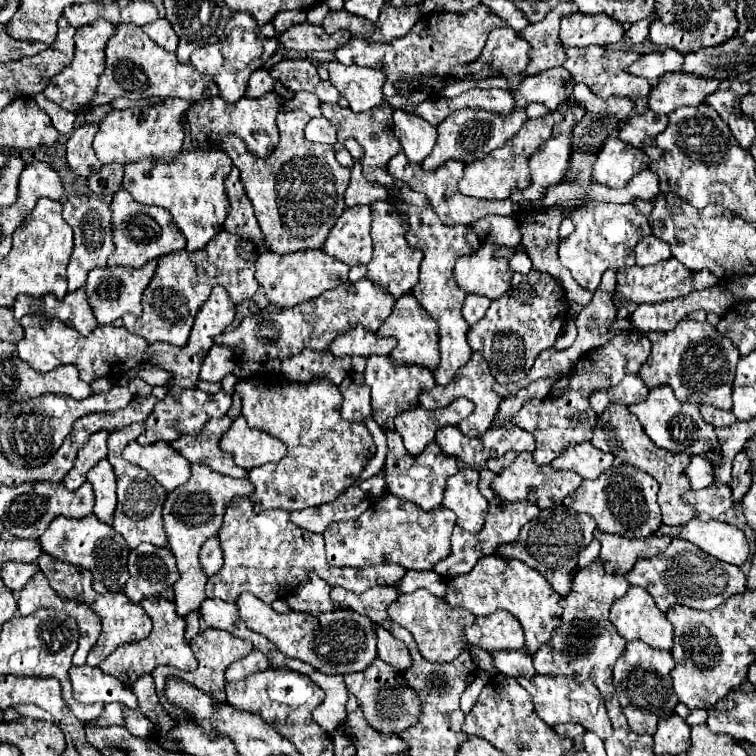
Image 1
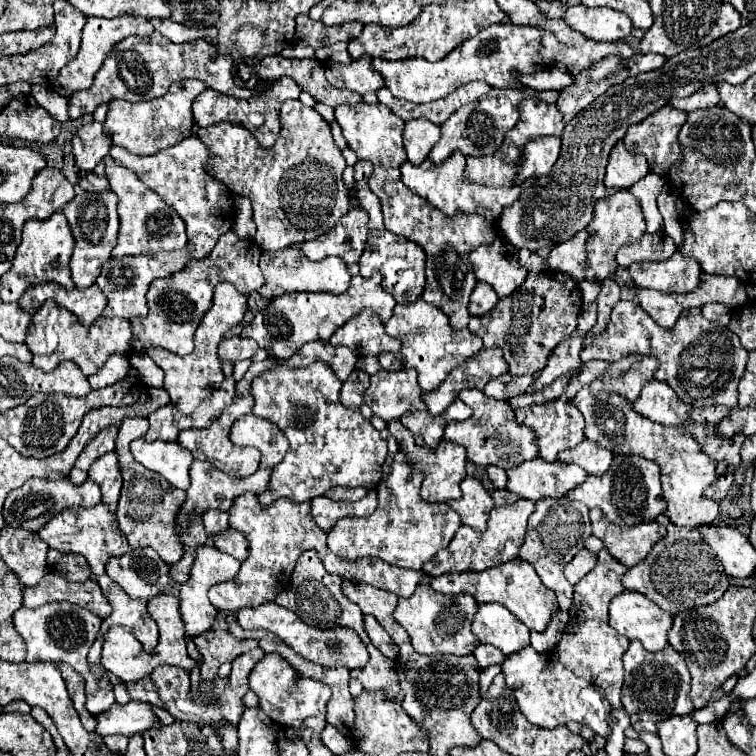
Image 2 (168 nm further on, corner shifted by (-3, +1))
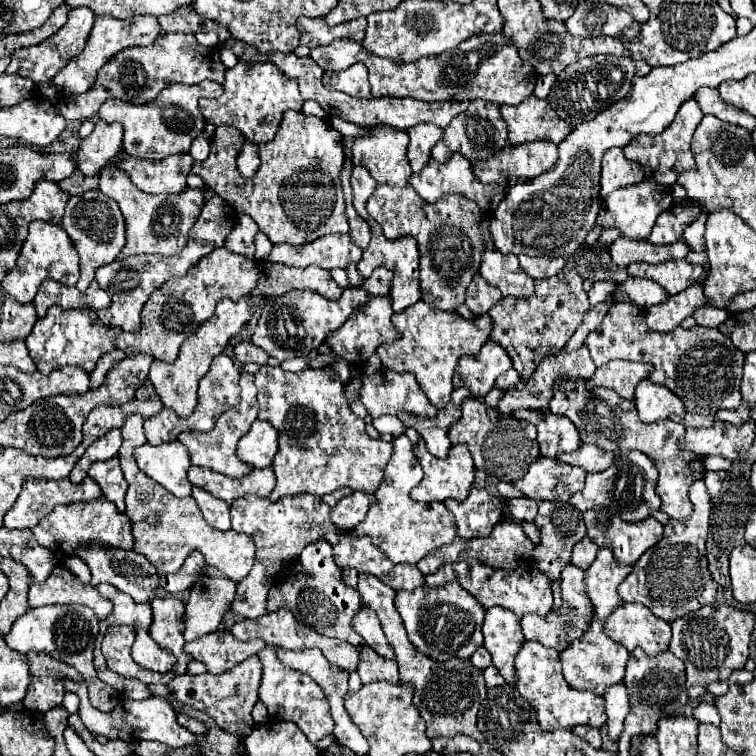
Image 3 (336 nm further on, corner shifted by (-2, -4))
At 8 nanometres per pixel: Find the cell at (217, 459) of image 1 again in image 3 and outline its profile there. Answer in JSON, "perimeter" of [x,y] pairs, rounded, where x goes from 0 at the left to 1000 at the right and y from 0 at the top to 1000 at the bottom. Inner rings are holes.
{"perimeter":[[[320,496],[317,499],[317,533],[312,538],[307,538],[304,544],[299,544],[283,562],[280,570],[275,573],[257,573],[257,570],[243,570],[235,575],[235,583],[251,597],[251,607],[254,607],[254,615],[267,615],[267,618],[278,618],[280,623],[288,623],[299,631],[320,631],[325,628],[331,620],[331,615],[320,612],[315,604],[312,604],[312,586],[315,581],[331,567],[331,562],[336,560],[339,549],[341,549],[341,530],[339,530],[339,512],[336,512],[336,496]]]}

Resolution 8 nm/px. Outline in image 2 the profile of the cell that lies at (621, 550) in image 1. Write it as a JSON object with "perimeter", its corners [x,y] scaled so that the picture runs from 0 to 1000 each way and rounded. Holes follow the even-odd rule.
{"perimeter":[[[782,672],[782,693],[784,709],[798,714],[808,735],[813,735],[829,751],[845,746],[861,730],[864,720],[872,717],[872,712],[880,706],[880,698],[869,690],[848,690],[840,696],[819,698],[806,690],[806,685],[798,683],[792,672]]]}

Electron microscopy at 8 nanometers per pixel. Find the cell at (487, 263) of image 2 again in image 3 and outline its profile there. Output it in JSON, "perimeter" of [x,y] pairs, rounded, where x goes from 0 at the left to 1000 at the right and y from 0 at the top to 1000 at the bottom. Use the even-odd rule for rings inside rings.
{"perimeter":[[[661,332],[638,335],[635,364],[653,380],[664,385],[664,390],[677,393],[701,393],[706,390],[706,369],[688,358],[683,337],[667,337]]]}

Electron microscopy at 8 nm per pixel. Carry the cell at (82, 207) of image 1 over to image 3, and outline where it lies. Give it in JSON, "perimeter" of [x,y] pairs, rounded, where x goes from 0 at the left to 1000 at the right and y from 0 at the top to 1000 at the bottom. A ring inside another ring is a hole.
{"perimeter":[[[122,250],[122,253],[114,253],[111,258],[101,258],[90,263],[82,300],[93,311],[106,337],[106,369],[101,380],[103,385],[114,385],[114,380],[124,372],[127,356],[140,348],[148,348],[153,337],[161,332],[167,321],[164,319],[164,287],[151,263],[135,258],[132,250]]]}

